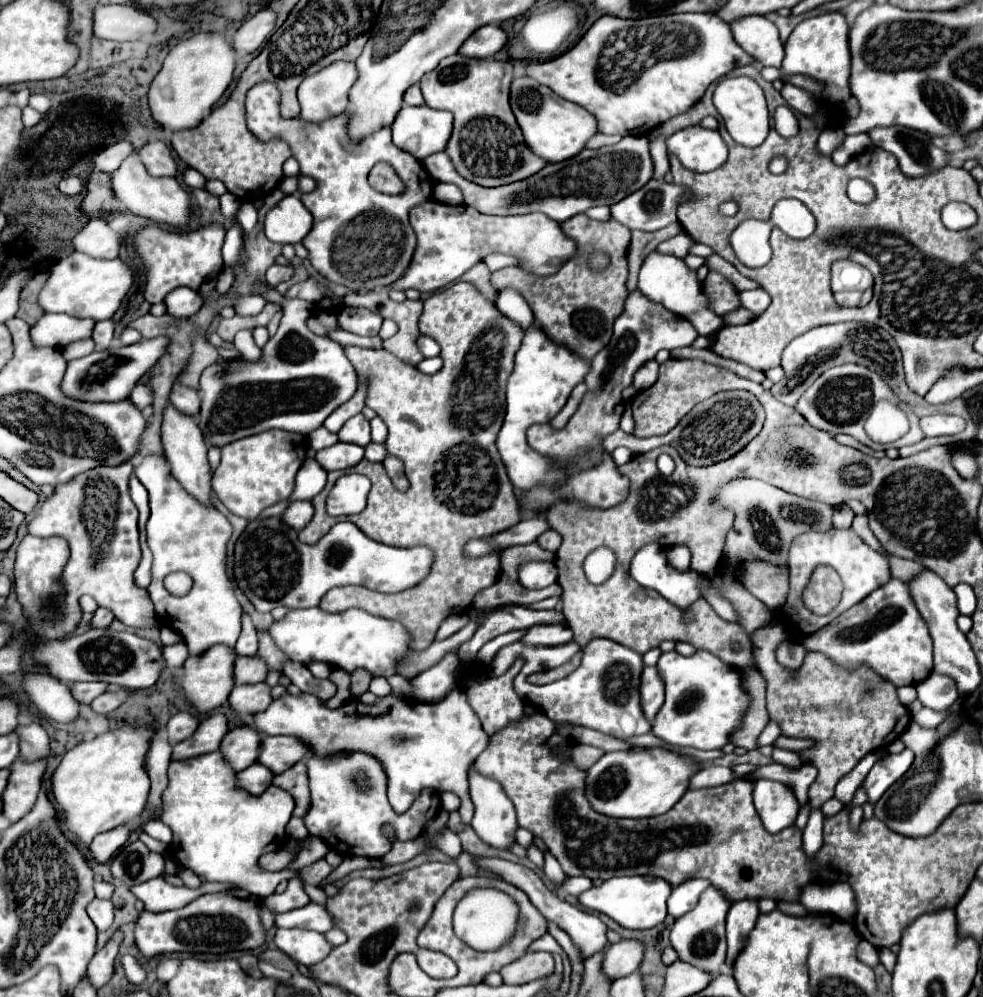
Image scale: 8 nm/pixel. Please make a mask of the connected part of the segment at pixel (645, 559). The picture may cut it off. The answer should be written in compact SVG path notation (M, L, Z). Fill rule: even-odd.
M644 545L630 563L630 575L648 589L658 591L678 609L688 609L698 599L696 573L678 573L668 567L666 553L660 545Z

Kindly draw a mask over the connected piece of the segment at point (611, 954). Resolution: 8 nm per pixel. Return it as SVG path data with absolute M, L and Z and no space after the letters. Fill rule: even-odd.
M622 939L620 943L614 943L608 947L604 955L602 973L608 977L608 981L620 979L624 975L630 975L638 969L642 961L642 945L634 939Z

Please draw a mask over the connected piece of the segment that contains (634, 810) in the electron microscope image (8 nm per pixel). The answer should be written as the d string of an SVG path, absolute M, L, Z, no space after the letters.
M630 749L604 753L586 771L586 799L608 817L656 817L672 809L688 789L688 779L696 773L692 759L664 749Z

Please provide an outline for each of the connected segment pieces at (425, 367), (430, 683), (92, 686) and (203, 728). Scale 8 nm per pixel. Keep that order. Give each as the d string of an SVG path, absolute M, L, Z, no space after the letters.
M440 357L424 359L424 361L420 361L420 363L416 365L416 369L418 369L418 371L422 371L422 373L426 373L426 375L432 375L432 373L436 373L440 367L442 367L442 359L440 359Z
M448 653L438 665L432 669L420 673L410 681L412 697L420 703L438 703L446 695L450 695L452 689L456 689L456 669L460 665L460 659L456 653Z
M72 683L70 685L70 693L78 703L90 705L92 699L96 699L98 695L102 695L106 691L106 683Z
M222 713L206 717L198 725L198 729L192 737L174 745L172 761L188 761L192 757L200 757L200 755L216 751L220 747L222 737L226 735L226 731L228 731L228 721Z

